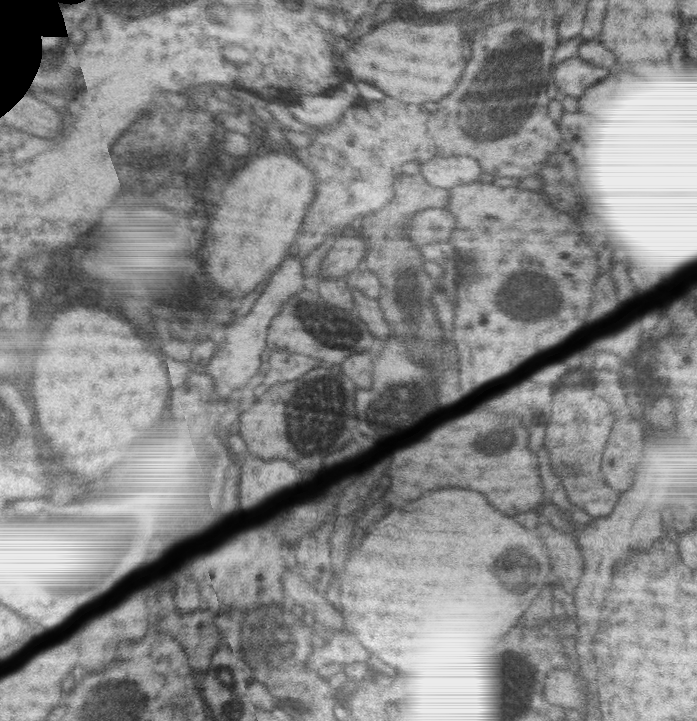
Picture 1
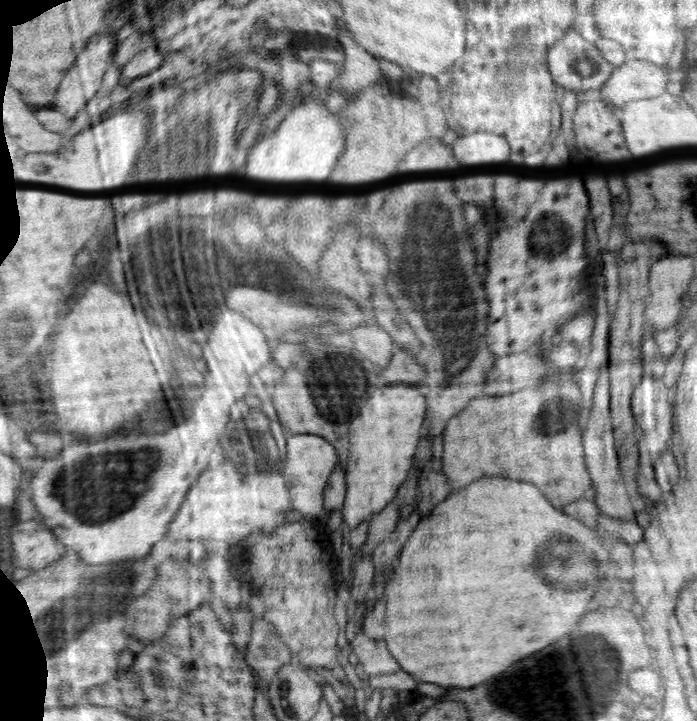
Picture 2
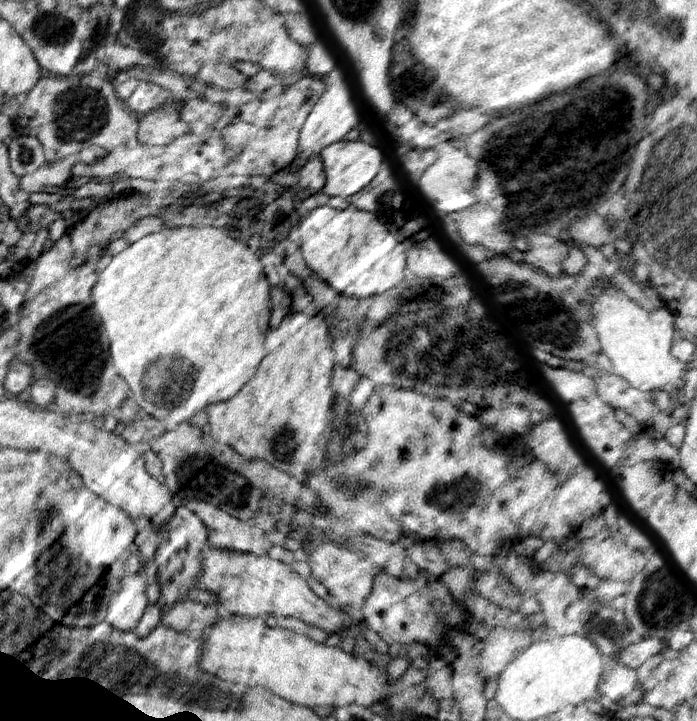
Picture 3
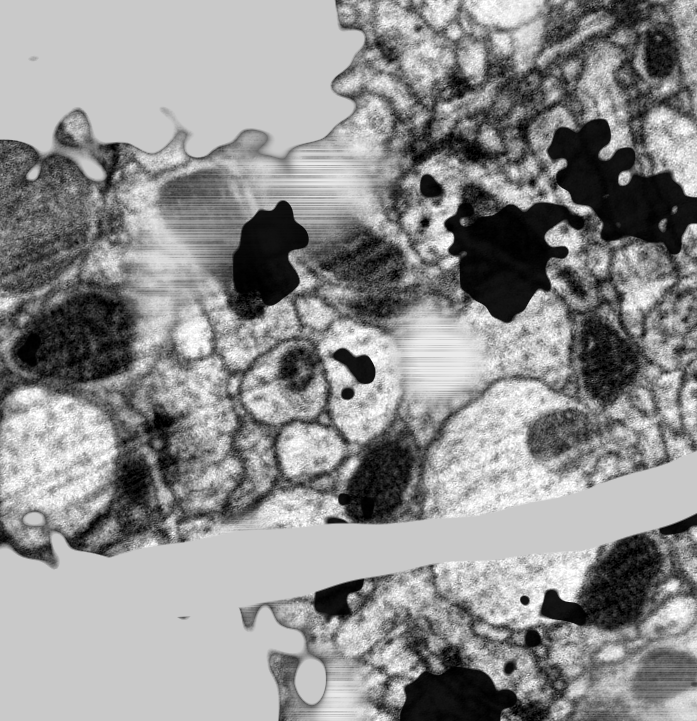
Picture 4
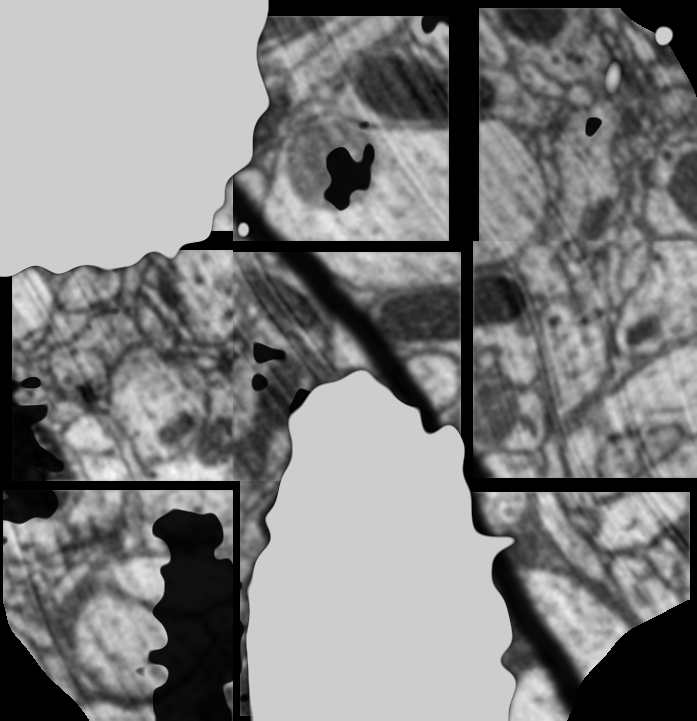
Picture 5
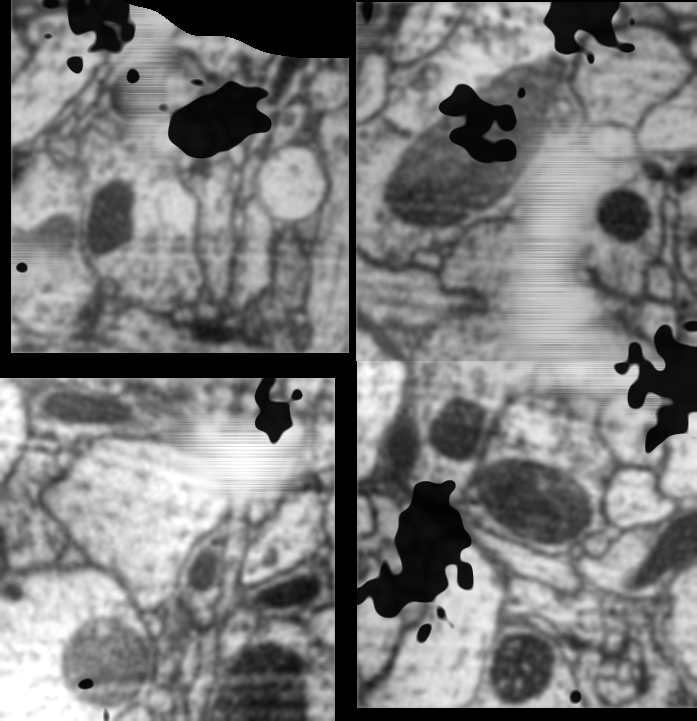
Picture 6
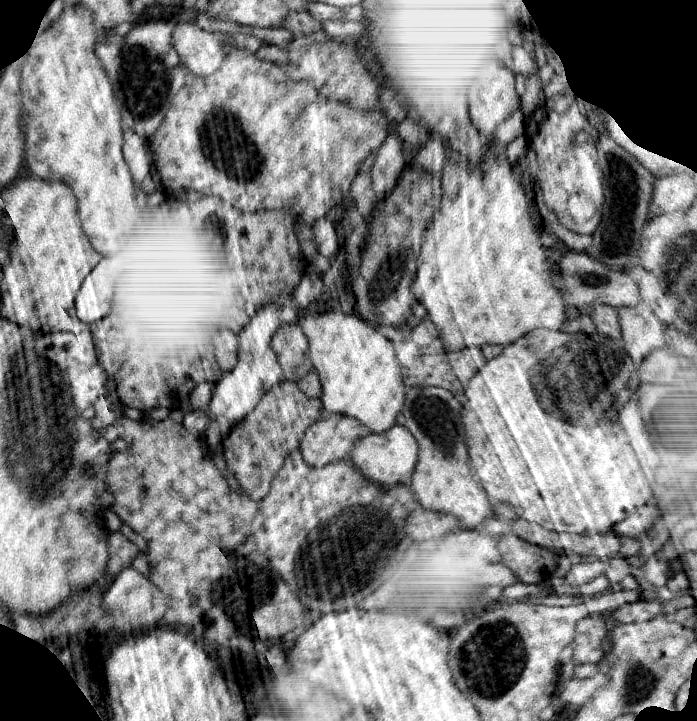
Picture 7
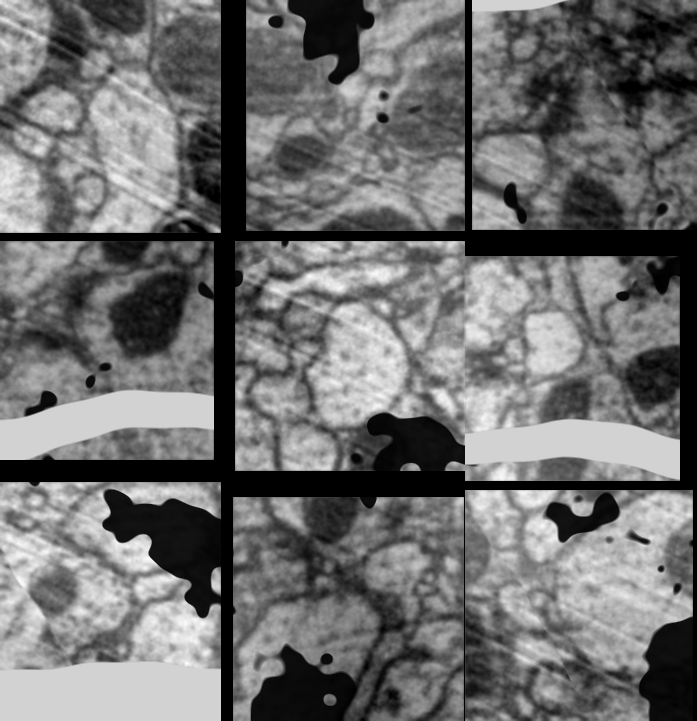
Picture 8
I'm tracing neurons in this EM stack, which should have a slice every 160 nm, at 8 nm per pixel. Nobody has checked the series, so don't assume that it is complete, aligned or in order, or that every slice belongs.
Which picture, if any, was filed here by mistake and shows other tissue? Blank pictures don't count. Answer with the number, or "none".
none

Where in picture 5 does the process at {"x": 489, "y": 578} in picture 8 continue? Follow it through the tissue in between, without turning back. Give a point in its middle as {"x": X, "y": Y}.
{"x": 488, "y": 414}

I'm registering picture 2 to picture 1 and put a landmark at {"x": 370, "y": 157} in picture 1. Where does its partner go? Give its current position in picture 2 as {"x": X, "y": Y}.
{"x": 384, "y": 136}

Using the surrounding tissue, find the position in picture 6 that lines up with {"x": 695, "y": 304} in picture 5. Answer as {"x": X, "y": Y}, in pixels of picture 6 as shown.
{"x": 505, "y": 701}

